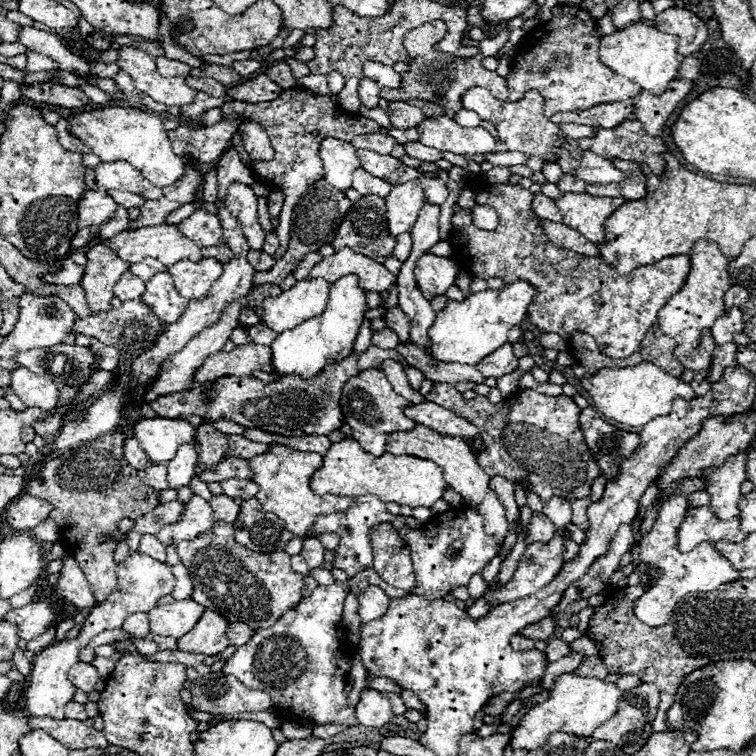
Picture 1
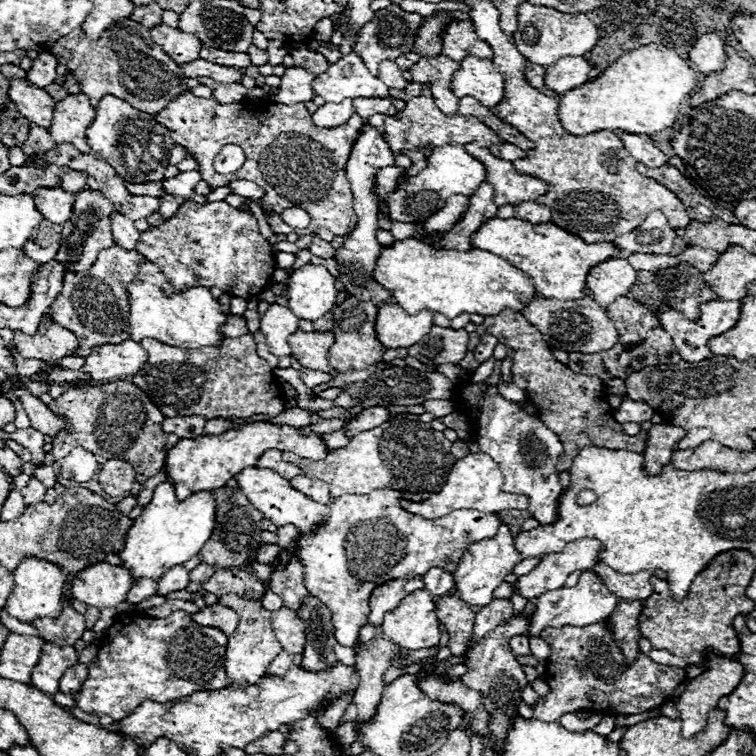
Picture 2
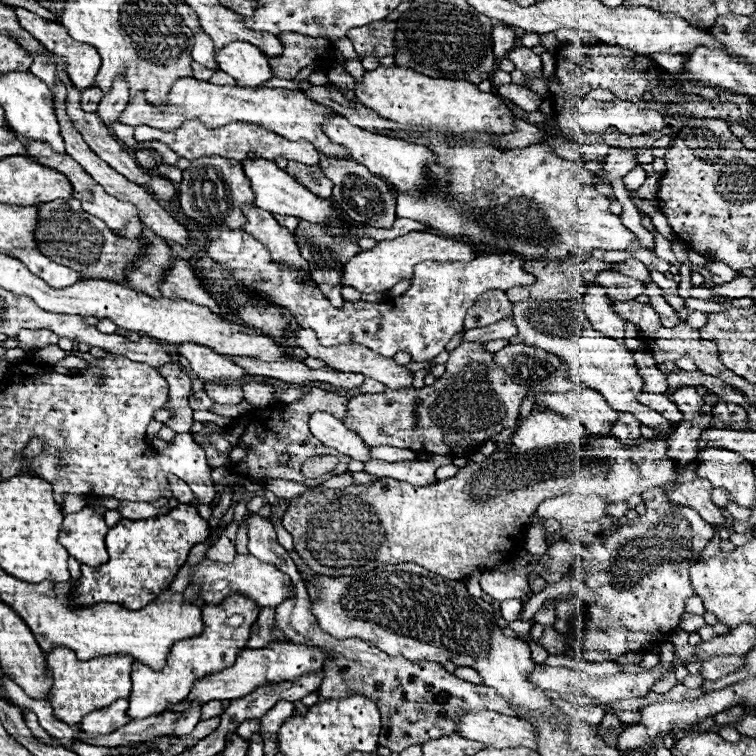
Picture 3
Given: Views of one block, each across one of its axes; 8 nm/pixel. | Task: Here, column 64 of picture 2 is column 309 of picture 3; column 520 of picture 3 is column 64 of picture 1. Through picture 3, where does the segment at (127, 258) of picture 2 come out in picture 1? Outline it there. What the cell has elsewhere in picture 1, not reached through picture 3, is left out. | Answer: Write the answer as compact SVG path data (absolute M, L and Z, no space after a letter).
M74 252L68 258L60 260L62 264L62 272L54 272L54 274L46 274L46 282L50 284L62 284L62 286L74 286L82 280L84 270L86 270L86 256L82 252Z

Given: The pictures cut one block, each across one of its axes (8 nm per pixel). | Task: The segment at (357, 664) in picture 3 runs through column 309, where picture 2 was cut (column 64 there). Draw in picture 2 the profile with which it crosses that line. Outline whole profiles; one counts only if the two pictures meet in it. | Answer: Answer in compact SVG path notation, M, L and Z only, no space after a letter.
M62 596L62 616L56 618L38 618L30 624L40 632L42 638L48 638L46 642L58 644L58 646L74 646L78 638L82 638L86 630L86 618L72 608L72 604Z

